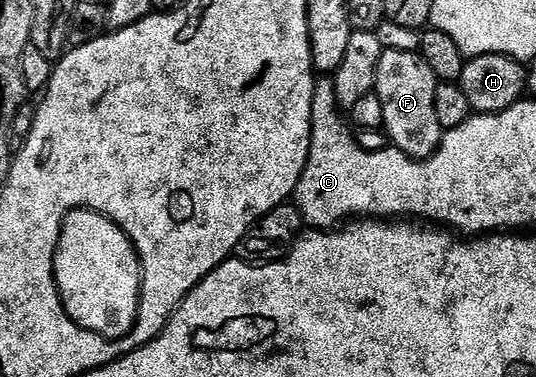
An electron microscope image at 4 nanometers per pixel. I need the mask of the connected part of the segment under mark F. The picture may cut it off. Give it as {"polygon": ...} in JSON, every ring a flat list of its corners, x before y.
{"polygon":[[384,50,380,61,378,61,376,87,374,93,378,100,382,100,382,116,384,124,383,133,388,133,388,138,395,149,411,158,428,158,440,146,444,138,443,128,438,124,438,111,434,109,434,92,438,85,438,79,434,72,430,72,430,64,418,52,394,52]]}

